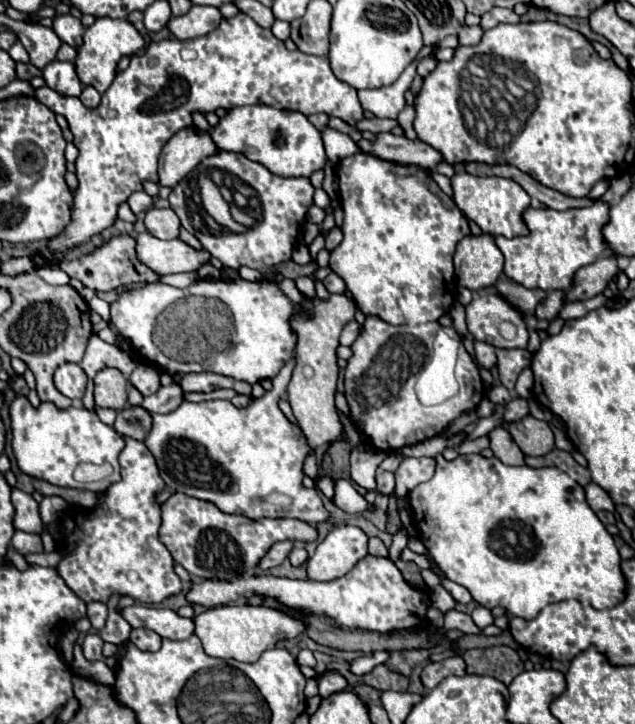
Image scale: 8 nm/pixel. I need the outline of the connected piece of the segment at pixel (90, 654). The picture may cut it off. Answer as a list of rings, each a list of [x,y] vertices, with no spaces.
[[[88,634],[82,642],[82,652],[88,660],[104,660],[102,656],[102,638],[98,634]]]

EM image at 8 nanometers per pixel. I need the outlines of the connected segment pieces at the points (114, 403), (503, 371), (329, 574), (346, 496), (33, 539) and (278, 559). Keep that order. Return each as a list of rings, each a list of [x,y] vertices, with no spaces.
[[[104,368],[94,378],[94,402],[100,408],[120,410],[126,404],[126,376],[116,368]]]
[[[496,348],[496,356],[498,356],[500,382],[514,394],[514,382],[518,374],[530,366],[530,352],[520,348],[512,350]]]
[[[336,526],[308,560],[308,578],[320,582],[336,580],[348,574],[366,554],[368,536],[358,526]]]
[[[338,480],[334,486],[334,492],[336,492],[334,504],[348,514],[360,514],[374,508],[374,504],[366,502],[366,498],[348,480]]]
[[[16,532],[12,538],[12,546],[20,552],[20,554],[28,554],[32,552],[42,552],[42,540],[40,534],[30,534],[30,532]]]
[[[296,540],[276,542],[276,544],[268,550],[268,554],[260,560],[260,568],[268,570],[268,568],[272,568],[272,566],[280,566],[280,564],[286,560],[286,556],[290,554],[290,550],[292,550],[294,544],[296,544]]]

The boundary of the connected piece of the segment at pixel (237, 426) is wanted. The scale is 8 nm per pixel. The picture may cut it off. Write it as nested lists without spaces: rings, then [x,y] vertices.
[[[293,357],[274,378],[274,388],[262,398],[250,400],[246,408],[236,408],[228,400],[202,400],[184,402],[176,412],[154,414],[152,432],[144,440],[146,448],[156,458],[160,476],[166,486],[174,492],[212,502],[226,514],[242,514],[250,520],[258,518],[296,518],[308,524],[318,524],[328,518],[326,508],[314,488],[304,488],[304,460],[314,450],[306,442],[304,434],[296,424],[292,424],[284,412],[278,408],[278,398],[284,396],[288,380],[296,364]]]

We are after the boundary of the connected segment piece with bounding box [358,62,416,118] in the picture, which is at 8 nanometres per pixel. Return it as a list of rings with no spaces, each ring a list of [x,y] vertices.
[[[412,62],[392,86],[358,90],[362,108],[372,112],[376,118],[396,118],[406,106],[404,94],[410,90],[414,72],[416,72],[416,62]]]

